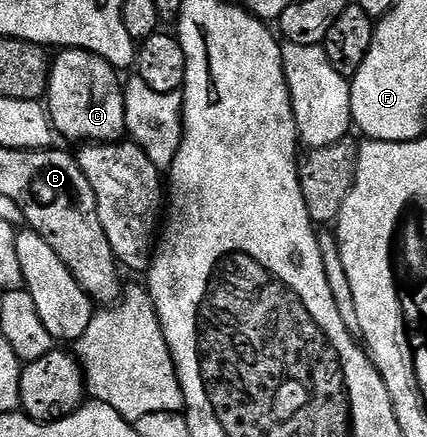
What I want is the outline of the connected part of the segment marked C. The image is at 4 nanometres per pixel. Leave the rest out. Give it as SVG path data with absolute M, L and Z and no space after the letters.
M62 49L59 57L53 58L50 67L50 88L48 90L48 112L50 123L59 138L67 137L77 143L101 143L120 141L127 136L126 112L124 111L124 81L119 70L112 68L104 59L83 49Z

